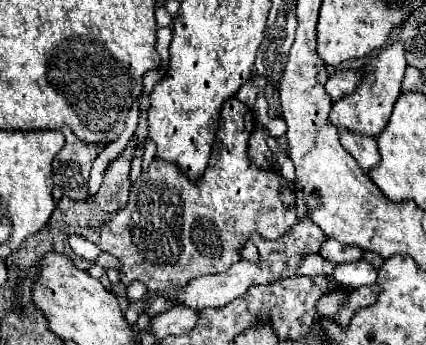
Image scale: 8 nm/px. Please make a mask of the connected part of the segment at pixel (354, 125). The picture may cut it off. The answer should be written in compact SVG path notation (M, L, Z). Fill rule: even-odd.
M396 41L390 47L386 47L384 51L378 53L376 59L372 59L366 67L364 67L364 77L362 83L354 89L354 93L338 99L330 111L330 121L338 127L338 129L350 129L354 133L362 133L362 135L372 135L376 137L388 123L394 103L400 95L400 87L402 87L402 79L404 79L404 71L407 68L407 61L404 59L404 43Z

